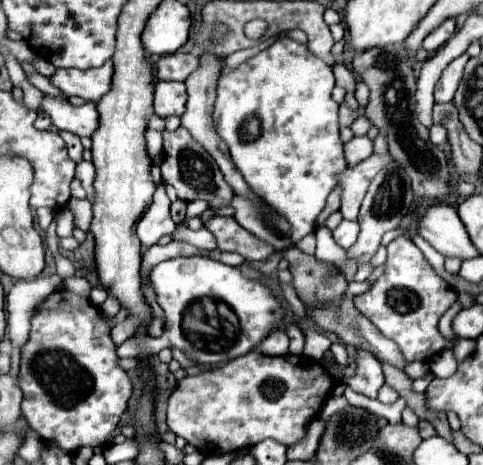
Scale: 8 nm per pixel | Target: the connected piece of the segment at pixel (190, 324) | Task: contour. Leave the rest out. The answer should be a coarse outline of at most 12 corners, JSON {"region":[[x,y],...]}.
{"region":[[190,256],[152,266],[160,338],[198,364],[254,350],[284,308],[238,268]]}

